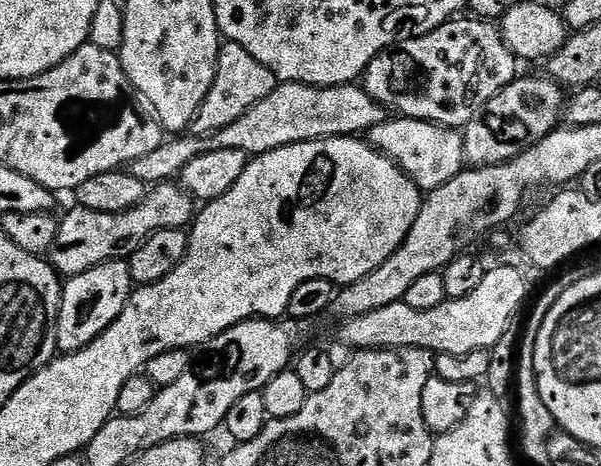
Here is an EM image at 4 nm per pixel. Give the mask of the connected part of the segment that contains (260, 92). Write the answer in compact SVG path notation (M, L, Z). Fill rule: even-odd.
M222 43L219 54L217 55L217 69L215 70L215 82L211 82L211 90L207 90L207 98L203 98L203 106L199 106L197 116L192 122L191 132L195 136L210 136L212 132L223 130L223 126L231 126L235 118L241 118L271 90L278 86L278 78L263 66L263 62L255 62L243 46Z

